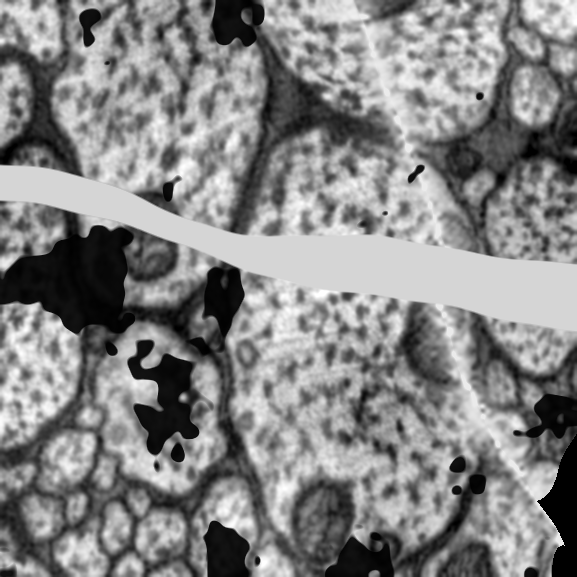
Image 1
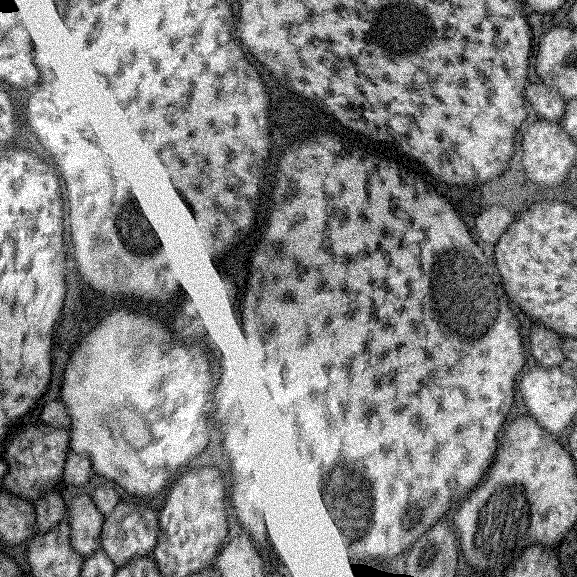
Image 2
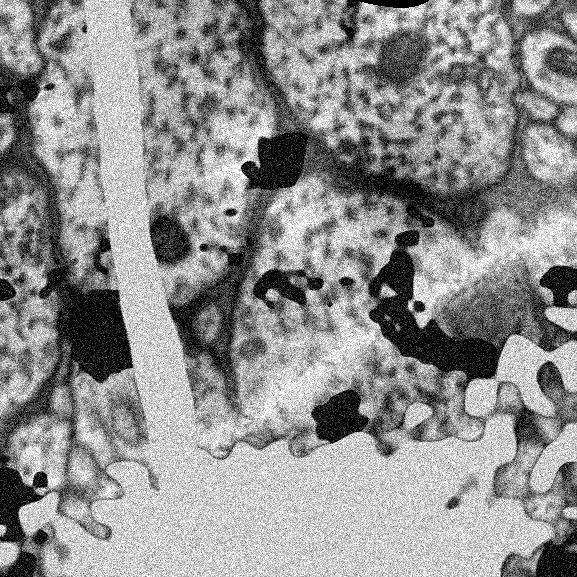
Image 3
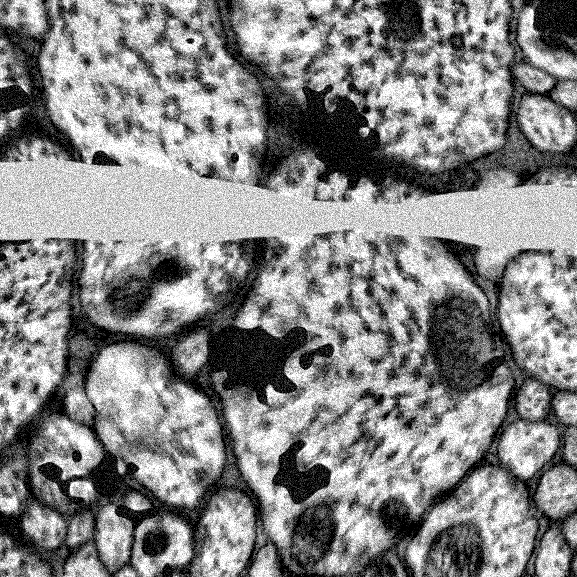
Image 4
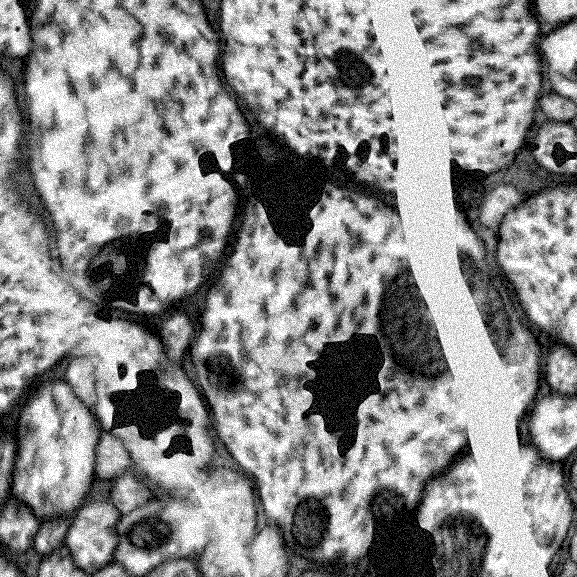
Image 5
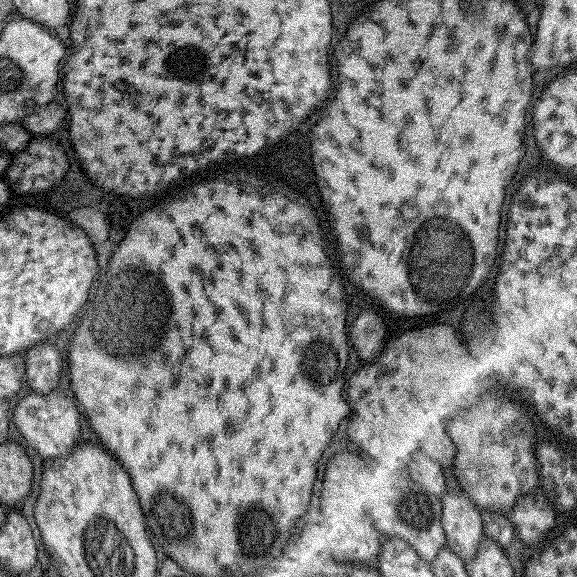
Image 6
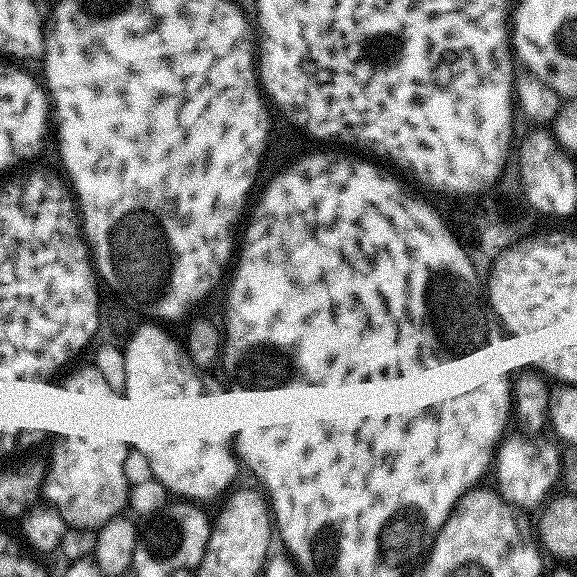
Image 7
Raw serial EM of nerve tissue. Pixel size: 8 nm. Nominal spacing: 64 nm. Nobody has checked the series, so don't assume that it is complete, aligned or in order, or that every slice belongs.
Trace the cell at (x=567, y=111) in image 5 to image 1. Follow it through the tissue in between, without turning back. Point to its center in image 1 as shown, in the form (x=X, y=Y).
(x=531, y=47)

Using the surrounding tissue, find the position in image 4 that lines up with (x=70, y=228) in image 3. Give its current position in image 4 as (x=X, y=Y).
(x=94, y=265)

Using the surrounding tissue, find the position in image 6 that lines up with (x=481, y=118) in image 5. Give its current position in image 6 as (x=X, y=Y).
(x=116, y=123)

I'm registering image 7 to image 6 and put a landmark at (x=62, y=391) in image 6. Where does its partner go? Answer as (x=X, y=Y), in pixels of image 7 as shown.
(x=511, y=421)

